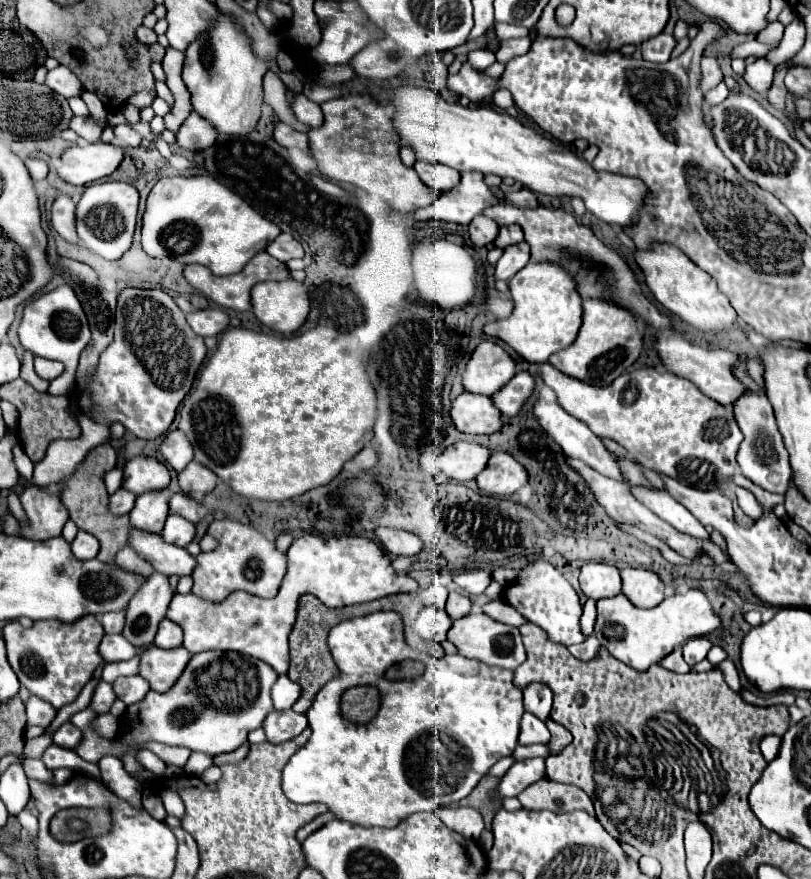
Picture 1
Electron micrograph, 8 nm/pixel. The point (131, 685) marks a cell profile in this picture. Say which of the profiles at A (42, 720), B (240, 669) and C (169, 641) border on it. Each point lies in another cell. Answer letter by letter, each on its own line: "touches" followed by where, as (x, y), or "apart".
A: apart
B: touches (141, 699)
C: apart

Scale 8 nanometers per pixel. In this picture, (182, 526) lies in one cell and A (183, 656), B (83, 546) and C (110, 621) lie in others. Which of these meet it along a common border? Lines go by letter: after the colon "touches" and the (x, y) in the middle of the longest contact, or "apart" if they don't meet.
A: apart
B: apart
C: apart

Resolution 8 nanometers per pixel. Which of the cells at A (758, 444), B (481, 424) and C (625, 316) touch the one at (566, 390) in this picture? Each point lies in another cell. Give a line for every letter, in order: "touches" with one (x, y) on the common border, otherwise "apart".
A: touches (741, 439)
B: apart
C: touches (581, 379)

